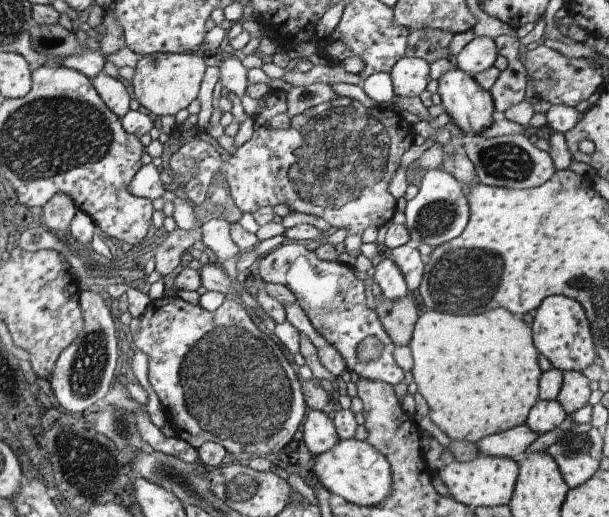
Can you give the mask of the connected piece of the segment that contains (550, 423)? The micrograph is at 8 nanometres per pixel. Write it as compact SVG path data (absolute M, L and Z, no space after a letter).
M538 399L531 407L526 420L531 430L543 434L550 430L562 428L566 412L561 403L555 399Z

